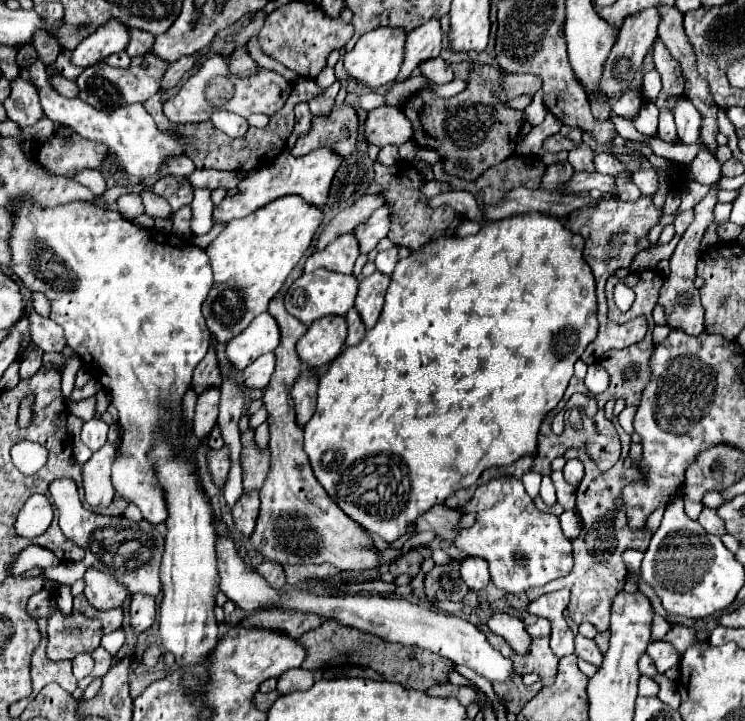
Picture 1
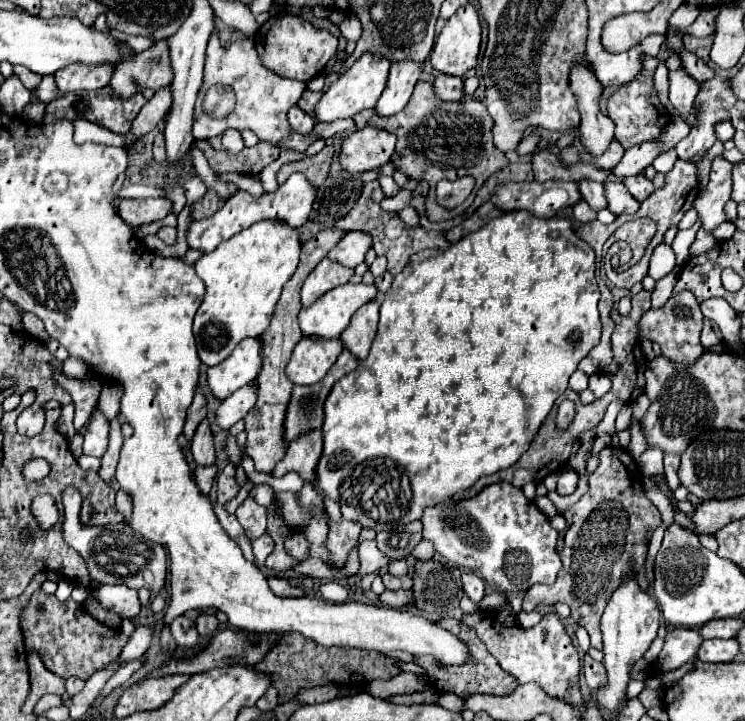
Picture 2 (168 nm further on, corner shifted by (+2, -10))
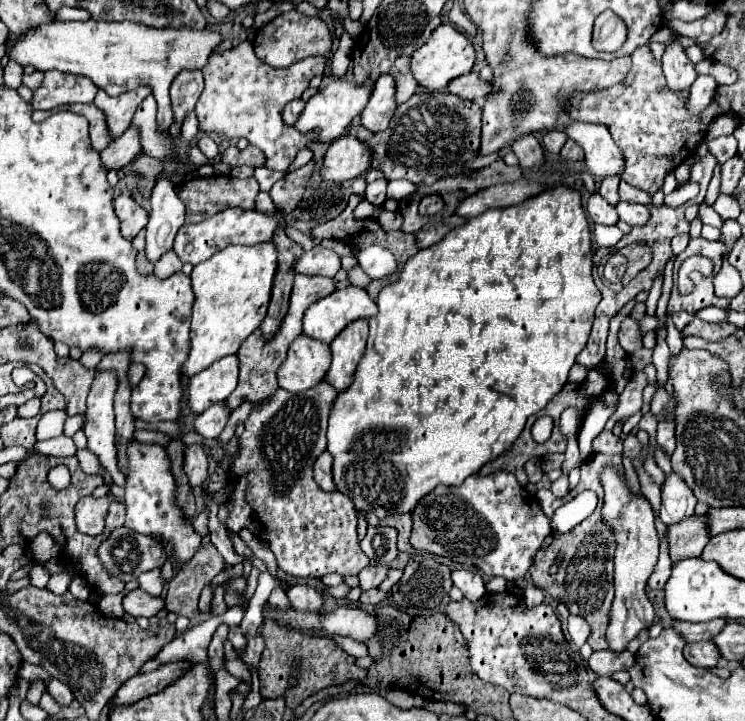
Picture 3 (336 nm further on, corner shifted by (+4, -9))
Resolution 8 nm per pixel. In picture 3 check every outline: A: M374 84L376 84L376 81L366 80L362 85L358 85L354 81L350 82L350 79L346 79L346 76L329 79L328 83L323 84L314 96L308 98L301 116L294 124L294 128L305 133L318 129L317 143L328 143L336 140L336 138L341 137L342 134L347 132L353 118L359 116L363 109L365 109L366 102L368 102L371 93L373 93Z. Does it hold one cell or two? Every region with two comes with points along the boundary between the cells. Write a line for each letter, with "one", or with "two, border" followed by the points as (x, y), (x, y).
A: one

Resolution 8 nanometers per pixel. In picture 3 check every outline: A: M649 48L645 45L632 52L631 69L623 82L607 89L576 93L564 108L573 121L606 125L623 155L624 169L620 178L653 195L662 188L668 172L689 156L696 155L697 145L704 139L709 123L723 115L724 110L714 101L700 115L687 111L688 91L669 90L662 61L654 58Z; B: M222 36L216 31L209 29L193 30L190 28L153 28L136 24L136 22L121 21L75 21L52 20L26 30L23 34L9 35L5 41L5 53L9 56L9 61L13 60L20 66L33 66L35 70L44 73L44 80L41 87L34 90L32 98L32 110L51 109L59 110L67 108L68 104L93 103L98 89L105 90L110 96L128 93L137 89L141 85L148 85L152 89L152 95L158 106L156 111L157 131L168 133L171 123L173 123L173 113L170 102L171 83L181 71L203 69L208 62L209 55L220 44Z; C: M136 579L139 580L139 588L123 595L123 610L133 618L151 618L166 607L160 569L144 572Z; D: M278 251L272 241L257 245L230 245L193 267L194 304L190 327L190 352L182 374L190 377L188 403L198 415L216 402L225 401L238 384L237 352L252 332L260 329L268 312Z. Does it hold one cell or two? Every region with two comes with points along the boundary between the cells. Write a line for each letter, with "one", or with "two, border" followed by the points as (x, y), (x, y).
A: one
B: two, border (43, 72), (48, 69), (56, 69), (58, 71), (75, 73), (88, 77), (98, 88)
C: two, border (139, 588), (141, 587), (153, 595), (163, 596)
D: two, border (235, 353), (224, 355), (204, 370), (194, 373), (190, 377)

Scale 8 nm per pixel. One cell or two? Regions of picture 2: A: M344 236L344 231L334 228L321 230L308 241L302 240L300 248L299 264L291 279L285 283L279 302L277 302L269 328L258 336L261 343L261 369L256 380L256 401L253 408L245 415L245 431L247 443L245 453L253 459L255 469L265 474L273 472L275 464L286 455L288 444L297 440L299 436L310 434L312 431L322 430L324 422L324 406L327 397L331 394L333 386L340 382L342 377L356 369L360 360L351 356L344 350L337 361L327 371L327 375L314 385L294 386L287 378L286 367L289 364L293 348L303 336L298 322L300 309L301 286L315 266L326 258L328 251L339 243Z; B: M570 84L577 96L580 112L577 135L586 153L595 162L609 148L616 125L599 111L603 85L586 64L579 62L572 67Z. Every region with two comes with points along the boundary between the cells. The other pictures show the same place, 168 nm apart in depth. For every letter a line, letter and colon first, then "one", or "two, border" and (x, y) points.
A: two, border (293, 385), (290, 398), (286, 404), (282, 424), (282, 436), (288, 443)
B: one

